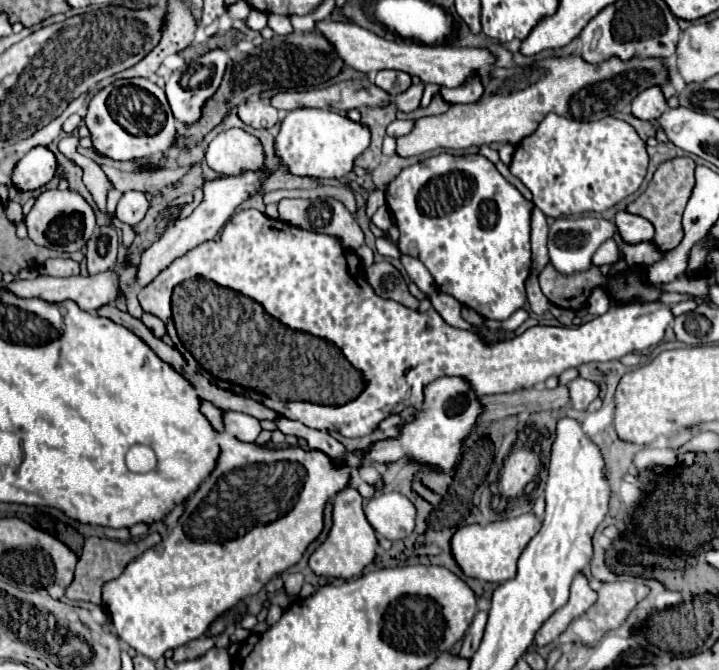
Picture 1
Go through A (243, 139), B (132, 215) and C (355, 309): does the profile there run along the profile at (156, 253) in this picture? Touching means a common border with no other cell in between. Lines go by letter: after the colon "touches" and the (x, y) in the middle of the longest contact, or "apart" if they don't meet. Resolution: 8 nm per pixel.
A: touches (245, 172)
B: apart
C: touches (171, 263)

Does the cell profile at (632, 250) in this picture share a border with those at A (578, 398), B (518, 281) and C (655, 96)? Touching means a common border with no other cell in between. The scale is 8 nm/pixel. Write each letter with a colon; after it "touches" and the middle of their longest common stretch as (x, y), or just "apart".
A: apart
B: apart
C: apart

